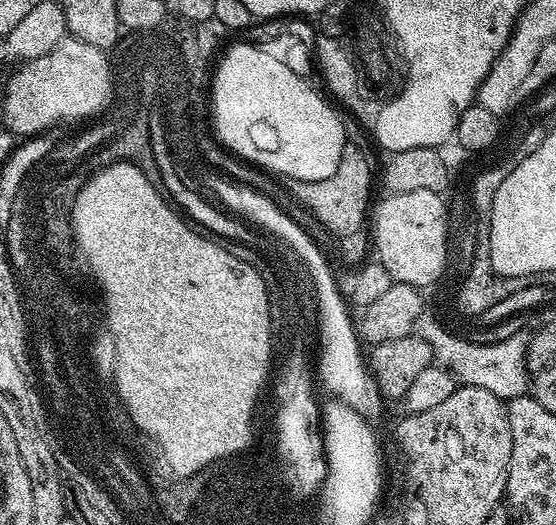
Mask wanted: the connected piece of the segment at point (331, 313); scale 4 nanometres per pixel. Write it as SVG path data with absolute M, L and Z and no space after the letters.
M328 291L328 301L324 297L324 309L322 307L322 339L324 339L324 353L322 353L322 377L326 381L326 385L336 391L349 407L356 410L360 416L367 421L374 423L382 413L382 405L384 405L383 396L377 389L377 383L373 380L371 372L364 362L364 353L362 343L352 316L349 306L340 307L338 303L334 303L334 293Z

